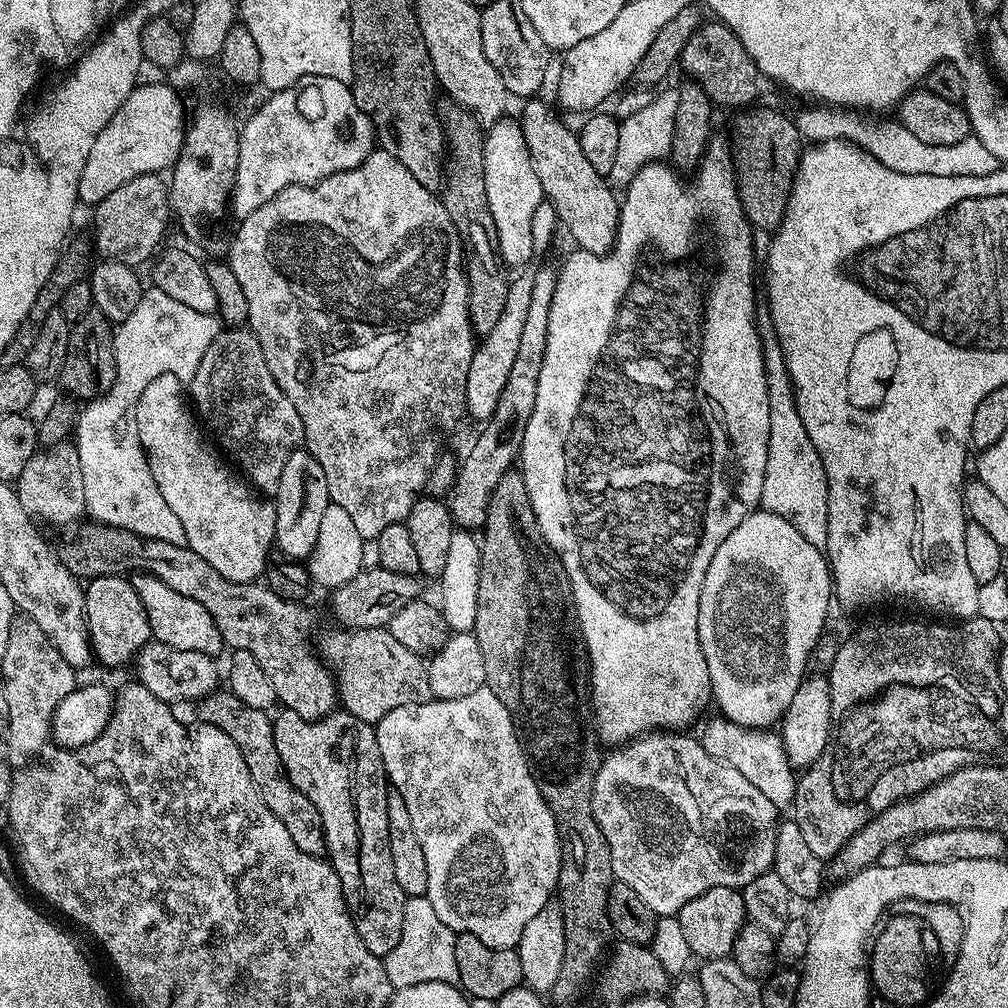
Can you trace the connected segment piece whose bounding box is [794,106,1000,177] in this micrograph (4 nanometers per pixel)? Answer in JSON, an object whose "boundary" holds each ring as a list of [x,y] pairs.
{"boundary":[[[808,106],[794,118],[799,136],[807,143],[848,140],[859,145],[864,151],[878,158],[884,166],[904,174],[931,174],[934,177],[984,177],[1000,167],[996,155],[991,154],[981,137],[968,136],[951,146],[932,146],[919,141],[910,130],[899,122],[886,122],[878,126],[874,122],[863,120],[861,113],[840,106]]]}

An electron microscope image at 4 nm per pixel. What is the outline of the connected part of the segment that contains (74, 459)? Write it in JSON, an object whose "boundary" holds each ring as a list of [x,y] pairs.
{"boundary":[[[73,443],[51,444],[37,449],[14,482],[22,510],[33,520],[44,524],[72,524],[85,515],[82,468]]]}

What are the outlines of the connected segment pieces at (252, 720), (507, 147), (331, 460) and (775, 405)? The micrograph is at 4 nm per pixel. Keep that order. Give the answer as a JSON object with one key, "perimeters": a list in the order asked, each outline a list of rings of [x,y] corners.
{"perimeters":[[[[215,690],[197,700],[180,700],[170,704],[174,718],[183,724],[213,724],[220,728],[230,738],[234,738],[234,746],[242,750],[242,758],[246,762],[246,770],[250,770],[250,778],[254,786],[260,789],[260,796],[270,806],[270,810],[290,830],[290,838],[294,838],[294,846],[311,856],[323,857],[326,849],[324,846],[324,831],[322,830],[322,818],[306,798],[284,774],[282,758],[274,746],[272,737],[273,717],[265,710],[254,710],[246,706],[246,702],[239,700],[230,690]]],[[[505,118],[487,129],[483,146],[483,181],[486,182],[487,206],[500,259],[509,269],[519,269],[535,255],[531,225],[535,210],[545,203],[542,182],[538,182],[534,162],[530,162],[530,150],[526,150],[519,119]]],[[[374,150],[358,166],[330,174],[317,184],[295,184],[283,188],[270,198],[270,202],[243,217],[239,224],[236,237],[233,240],[231,237],[226,262],[234,270],[242,291],[246,293],[246,303],[250,305],[247,327],[258,338],[262,354],[266,354],[266,366],[270,366],[270,374],[274,374],[282,394],[294,402],[294,410],[298,410],[298,418],[302,418],[304,444],[318,466],[322,466],[322,474],[326,474],[329,501],[342,506],[342,510],[350,514],[354,527],[365,541],[374,540],[382,530],[386,530],[386,526],[407,521],[414,502],[425,491],[433,466],[441,459],[444,435],[466,412],[467,374],[478,344],[468,317],[466,248],[460,231],[444,208],[443,199],[422,186],[422,182],[418,182],[418,178],[414,178],[398,158],[383,150]]],[[[764,334],[760,337],[760,345],[764,351],[770,398],[770,442],[760,508],[786,518],[806,542],[824,550],[828,533],[828,479],[824,463],[814,442],[810,442],[810,434],[806,434],[806,426],[802,426],[802,418],[796,409],[796,391],[792,388],[779,340],[775,335]]]]}

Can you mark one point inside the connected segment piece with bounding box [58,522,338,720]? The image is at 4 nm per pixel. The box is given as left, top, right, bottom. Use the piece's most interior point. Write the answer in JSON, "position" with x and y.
{"position":[250,617]}

